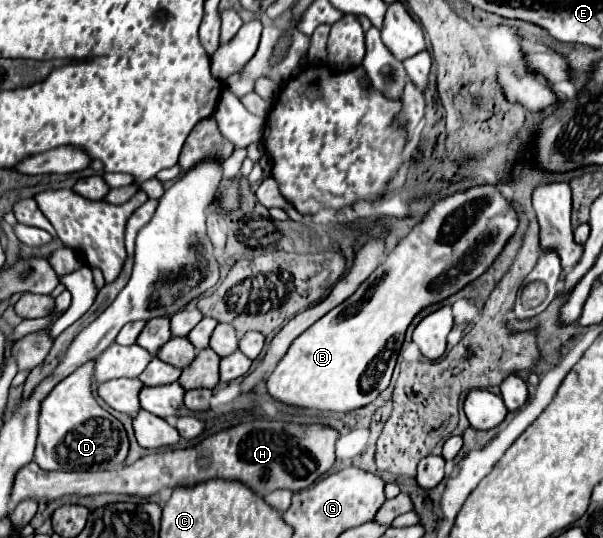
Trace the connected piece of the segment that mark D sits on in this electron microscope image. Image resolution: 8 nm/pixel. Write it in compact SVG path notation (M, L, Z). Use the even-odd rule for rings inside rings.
M94 360L82 364L60 380L56 388L42 400L38 416L38 440L34 460L42 470L64 470L64 472L98 472L120 468L128 454L128 436L120 420L108 414L94 400L92 394Z

